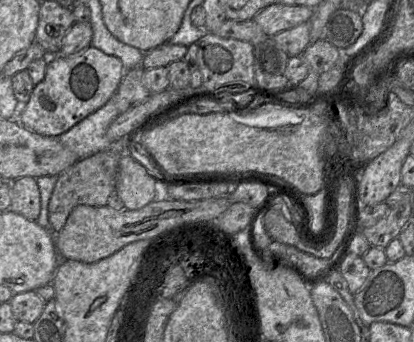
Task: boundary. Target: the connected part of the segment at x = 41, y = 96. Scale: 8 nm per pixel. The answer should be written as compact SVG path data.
M91 45L70 56L55 55L50 57L45 76L41 82L34 86L28 102L19 115L18 122L40 135L59 136L102 107L114 95L124 76L124 66L118 57L107 55Z

